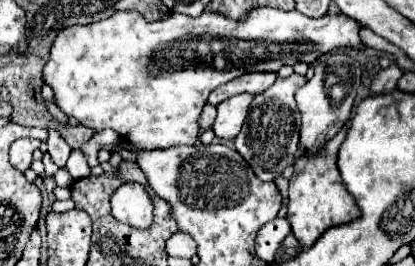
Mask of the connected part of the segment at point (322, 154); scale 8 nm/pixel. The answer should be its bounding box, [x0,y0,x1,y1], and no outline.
[286,124,360,248]

